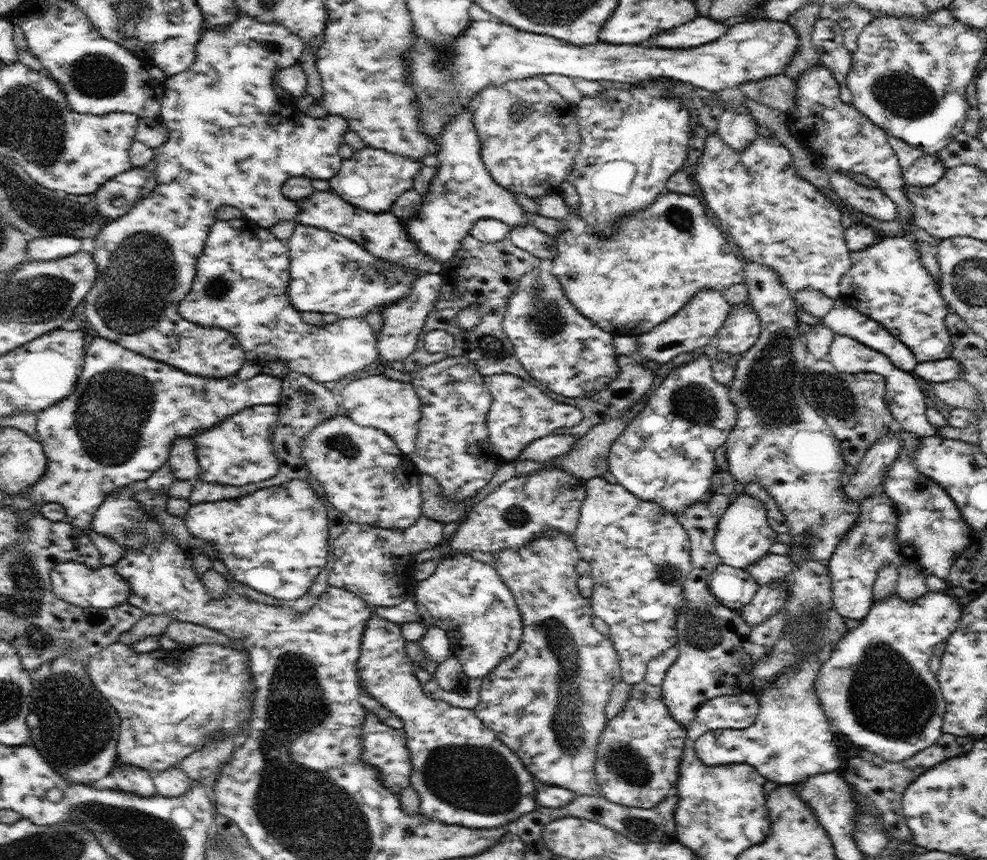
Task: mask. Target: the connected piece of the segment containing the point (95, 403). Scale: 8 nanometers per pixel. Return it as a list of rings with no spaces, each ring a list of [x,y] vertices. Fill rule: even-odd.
[[[95,337],[90,346],[86,349],[83,371],[79,374],[75,391],[69,394],[65,399],[62,399],[50,408],[42,410],[38,413],[37,418],[37,441],[42,445],[44,454],[46,455],[46,470],[42,478],[37,483],[30,485],[25,490],[25,496],[31,500],[42,500],[42,502],[56,502],[65,508],[67,514],[66,519],[72,526],[80,530],[88,531],[91,528],[92,519],[98,510],[98,507],[105,501],[105,498],[113,492],[114,489],[121,489],[123,486],[131,485],[137,480],[146,480],[150,478],[153,472],[156,472],[166,461],[169,460],[169,450],[174,441],[180,437],[194,438],[198,433],[203,433],[206,429],[211,429],[211,426],[217,425],[224,418],[231,417],[240,410],[257,406],[257,405],[276,405],[281,398],[281,379],[278,379],[269,374],[261,372],[258,376],[250,378],[250,380],[242,380],[237,374],[230,375],[224,378],[208,378],[199,377],[195,374],[186,374],[183,370],[175,369],[173,366],[165,362],[155,361],[153,358],[148,358],[143,354],[135,353],[133,350],[128,350],[127,347],[119,345],[116,342],[111,342],[106,338]]]

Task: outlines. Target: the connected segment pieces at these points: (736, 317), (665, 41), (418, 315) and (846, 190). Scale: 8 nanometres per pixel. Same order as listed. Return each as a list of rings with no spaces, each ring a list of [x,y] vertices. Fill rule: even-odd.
[[[744,303],[730,308],[730,313],[718,331],[719,349],[743,354],[758,341],[762,328],[752,306]]]
[[[697,16],[686,24],[656,34],[650,45],[672,49],[694,48],[718,40],[728,29],[720,21]]]
[[[438,273],[422,274],[412,282],[412,290],[410,290],[408,298],[402,298],[402,302],[396,302],[388,310],[382,311],[382,330],[377,338],[379,363],[389,364],[395,360],[403,362],[415,351],[418,335],[421,334],[428,313],[432,312],[436,306],[440,288],[444,284],[442,276]]]
[[[832,171],[829,176],[830,184],[848,206],[868,214],[876,220],[895,220],[897,204],[878,187],[868,187],[853,179],[850,175]]]

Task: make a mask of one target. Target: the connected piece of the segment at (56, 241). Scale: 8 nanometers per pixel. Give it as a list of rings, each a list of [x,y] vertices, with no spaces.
[[[41,236],[29,239],[28,261],[58,260],[80,251],[82,239],[75,236]]]

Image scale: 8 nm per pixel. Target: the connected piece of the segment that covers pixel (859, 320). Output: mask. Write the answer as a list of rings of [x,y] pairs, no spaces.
[[[839,299],[823,317],[823,323],[835,334],[850,336],[862,342],[862,345],[885,354],[894,366],[906,372],[912,372],[918,363],[912,350],[884,329],[879,322],[850,306],[845,306]]]

